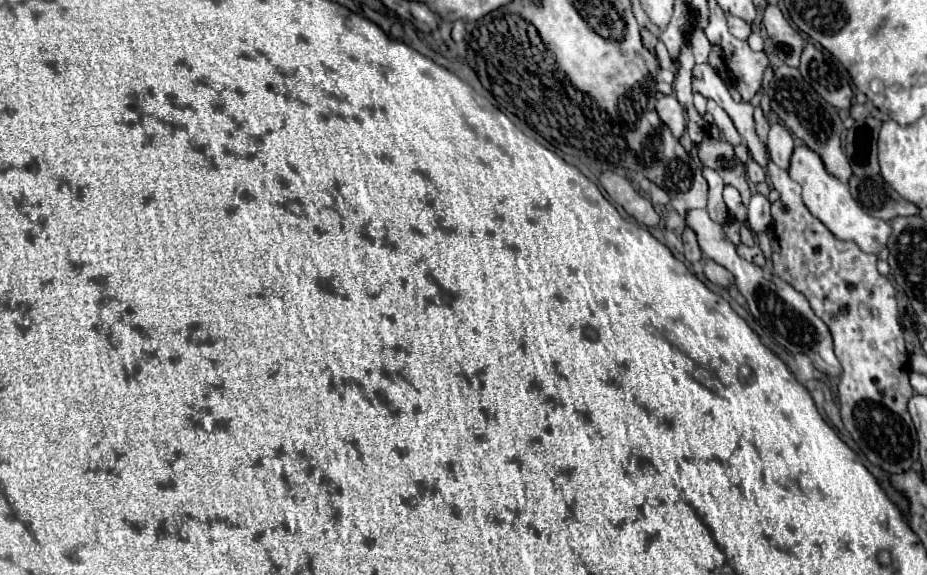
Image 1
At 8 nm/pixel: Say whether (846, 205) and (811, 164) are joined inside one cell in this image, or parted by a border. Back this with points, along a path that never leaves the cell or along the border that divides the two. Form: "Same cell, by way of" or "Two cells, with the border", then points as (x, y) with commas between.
Same cell, by way of (847, 204)

